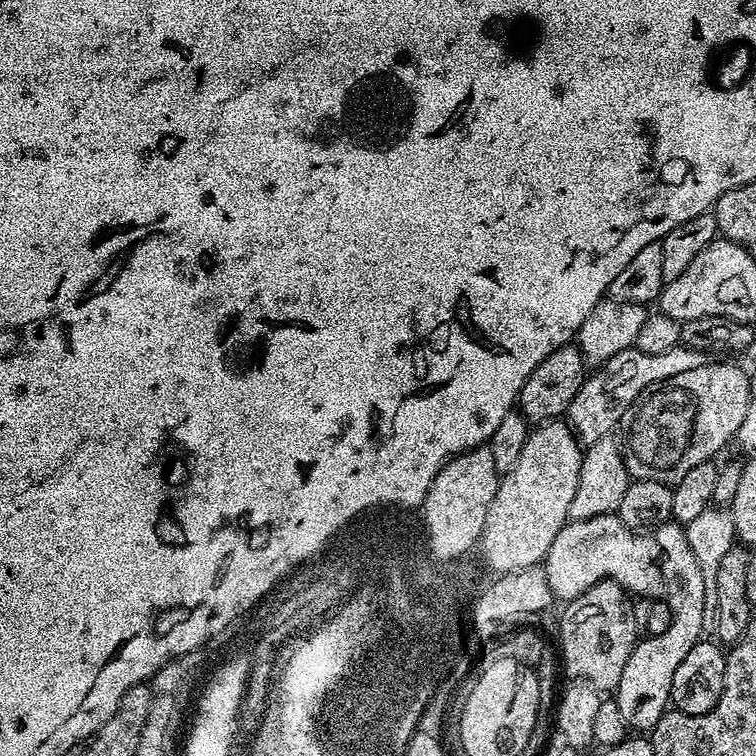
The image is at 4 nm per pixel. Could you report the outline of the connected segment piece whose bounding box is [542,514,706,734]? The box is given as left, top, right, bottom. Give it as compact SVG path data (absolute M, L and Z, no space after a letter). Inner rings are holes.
M616 514L573 520L565 524L554 538L542 567L557 601L570 601L598 582L613 580L633 597L647 597L653 602L665 604L672 611L670 630L654 637L656 668L629 666L622 670L622 678L614 690L618 714L624 719L625 725L637 733L647 733L669 707L674 670L678 670L682 658L690 654L692 647L700 643L700 631L706 621L706 581L687 544L685 529L675 522L669 522L651 530L633 532Z

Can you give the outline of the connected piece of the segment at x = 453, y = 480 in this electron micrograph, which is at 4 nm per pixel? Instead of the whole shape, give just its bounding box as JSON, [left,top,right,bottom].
[422,446,497,561]

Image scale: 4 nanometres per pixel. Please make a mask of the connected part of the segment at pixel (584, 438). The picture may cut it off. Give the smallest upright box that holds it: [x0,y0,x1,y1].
[566,346,706,446]

